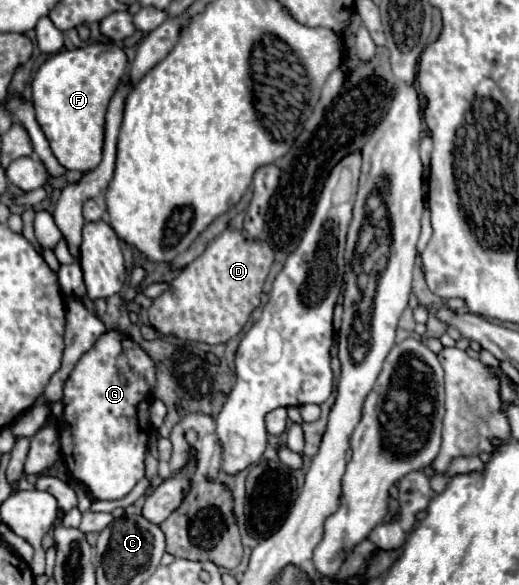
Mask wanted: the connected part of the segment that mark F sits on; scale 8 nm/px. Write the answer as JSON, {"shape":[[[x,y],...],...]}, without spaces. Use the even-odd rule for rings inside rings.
{"shape":[[[111,42],[90,43],[74,51],[64,49],[40,65],[32,81],[36,119],[50,141],[52,153],[66,169],[92,171],[102,161],[104,115],[126,65],[126,53]]]}

